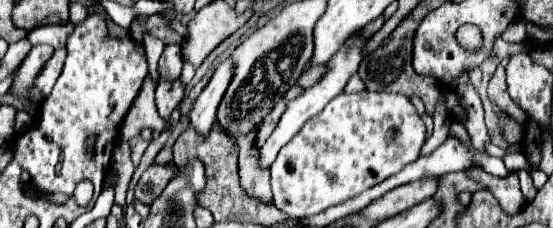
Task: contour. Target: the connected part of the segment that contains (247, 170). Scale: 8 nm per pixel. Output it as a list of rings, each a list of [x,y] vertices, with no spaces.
[[[244,135],[238,139],[238,153],[240,153],[240,183],[242,189],[264,201],[272,203],[272,193],[270,193],[270,171],[262,171],[258,167],[258,149],[256,149],[256,135]]]

